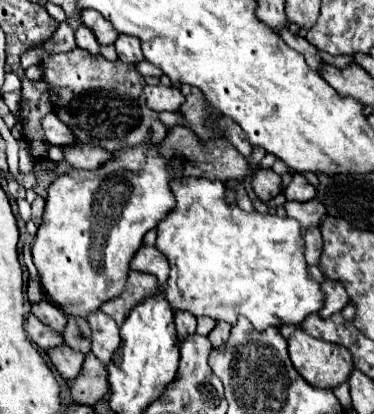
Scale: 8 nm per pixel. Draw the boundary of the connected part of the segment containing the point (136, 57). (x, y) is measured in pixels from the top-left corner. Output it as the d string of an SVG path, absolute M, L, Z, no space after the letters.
M120 34L116 40L116 50L122 62L126 64L138 64L144 60L142 50L140 50L140 40L136 36L128 36L128 34Z

